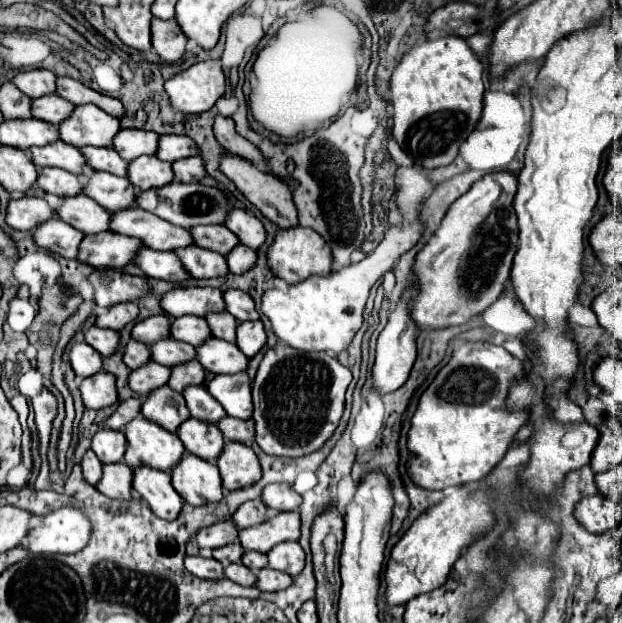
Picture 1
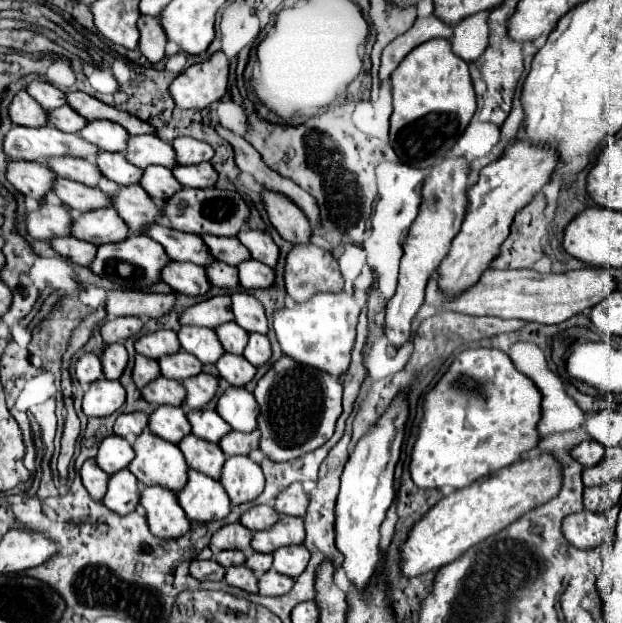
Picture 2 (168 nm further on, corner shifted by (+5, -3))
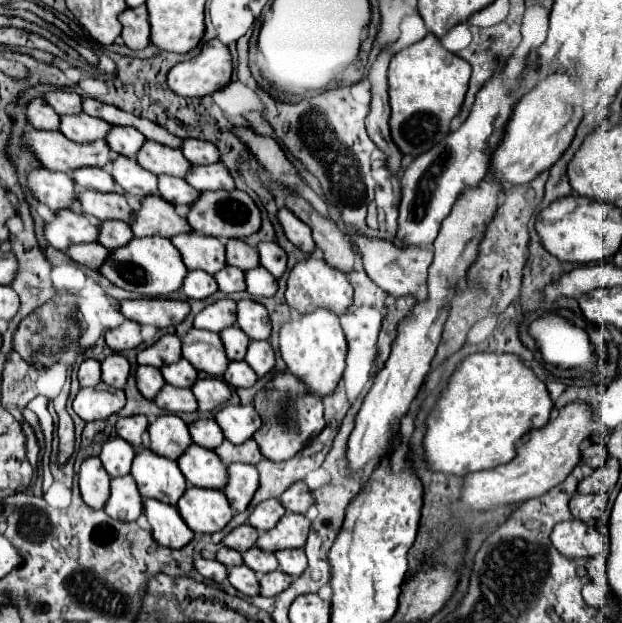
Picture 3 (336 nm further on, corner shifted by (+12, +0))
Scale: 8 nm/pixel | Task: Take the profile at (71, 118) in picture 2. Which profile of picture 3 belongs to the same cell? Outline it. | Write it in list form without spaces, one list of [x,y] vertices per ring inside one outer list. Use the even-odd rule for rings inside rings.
[[[86,113],[80,115],[62,115],[60,117],[60,133],[64,133],[68,139],[78,143],[88,143],[96,139],[104,139],[104,135],[110,129],[110,123],[90,117]]]

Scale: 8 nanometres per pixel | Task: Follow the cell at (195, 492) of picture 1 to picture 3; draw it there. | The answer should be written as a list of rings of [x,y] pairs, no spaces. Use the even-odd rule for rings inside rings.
[[[188,485],[186,493],[180,497],[178,511],[186,525],[202,535],[224,529],[234,513],[222,491],[192,485]]]

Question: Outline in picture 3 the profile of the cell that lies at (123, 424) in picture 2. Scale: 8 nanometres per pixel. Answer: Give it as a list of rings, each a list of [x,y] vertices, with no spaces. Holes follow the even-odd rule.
[[[132,415],[132,417],[118,417],[116,431],[122,439],[126,439],[132,445],[142,445],[142,433],[148,429],[148,419],[144,415]]]

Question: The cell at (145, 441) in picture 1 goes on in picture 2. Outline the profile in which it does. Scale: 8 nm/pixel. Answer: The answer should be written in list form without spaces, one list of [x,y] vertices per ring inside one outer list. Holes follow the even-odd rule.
[[[145,430],[137,436],[133,450],[135,460],[129,464],[129,470],[143,486],[163,486],[175,494],[183,490],[189,466],[175,444]]]

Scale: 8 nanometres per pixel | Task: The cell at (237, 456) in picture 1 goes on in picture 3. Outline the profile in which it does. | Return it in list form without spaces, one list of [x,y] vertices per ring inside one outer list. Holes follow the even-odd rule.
[[[232,463],[228,465],[228,483],[224,485],[224,495],[234,511],[244,511],[258,489],[258,471],[254,465]]]

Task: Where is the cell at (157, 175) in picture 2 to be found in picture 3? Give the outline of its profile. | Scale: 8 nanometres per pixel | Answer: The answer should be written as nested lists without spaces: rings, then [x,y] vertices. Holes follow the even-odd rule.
[[[158,175],[158,195],[172,205],[190,205],[200,195],[184,179],[172,175]]]

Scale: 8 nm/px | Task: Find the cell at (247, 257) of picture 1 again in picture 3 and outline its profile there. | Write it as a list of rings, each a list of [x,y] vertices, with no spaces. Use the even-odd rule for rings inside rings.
[[[262,265],[246,271],[246,291],[252,297],[272,297],[276,289],[278,289],[276,277],[272,277],[270,271],[264,269]]]

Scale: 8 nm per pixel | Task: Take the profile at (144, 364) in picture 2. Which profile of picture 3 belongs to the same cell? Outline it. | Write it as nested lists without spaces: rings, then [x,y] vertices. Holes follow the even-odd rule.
[[[142,365],[136,369],[136,387],[146,399],[152,399],[160,391],[162,385],[164,385],[164,377],[160,369],[142,367]]]

